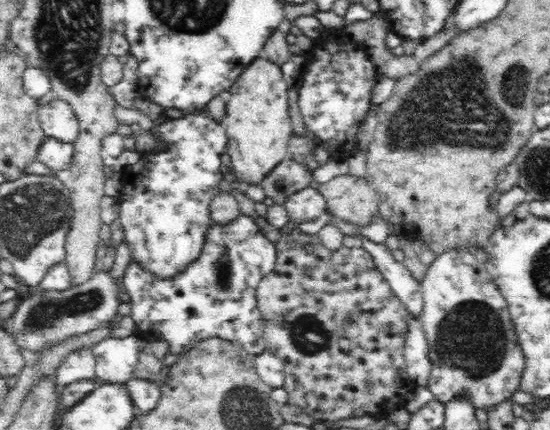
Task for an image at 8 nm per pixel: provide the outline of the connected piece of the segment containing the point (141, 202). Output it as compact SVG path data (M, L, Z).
M205 108L196 109L196 111L182 111L184 112L182 117L170 117L170 119L164 119L162 123L158 123L158 125L152 127L152 131L149 133L154 133L154 135L158 137L158 141L160 141L158 149L152 149L152 151L144 153L144 155L141 155L140 159L138 159L138 163L126 165L126 167L121 170L123 183L132 185L132 187L130 187L130 195L124 195L124 188L121 187L120 195L118 196L118 201L120 203L120 218L118 221L120 221L120 225L124 227L123 243L129 250L129 255L133 261L135 261L141 269L151 273L153 277L158 279L173 279L176 275L182 273L182 271L186 271L188 265L200 257L200 253L202 253L202 249L204 249L204 241L207 239L208 231L214 224L212 217L210 216L210 203L216 195L221 193L220 185L218 185L218 183L224 179L224 173L227 171L227 168L222 165L222 155L224 155L226 146L228 146L229 143L228 134L223 123L216 121L214 117L210 117L210 113L208 113Z

